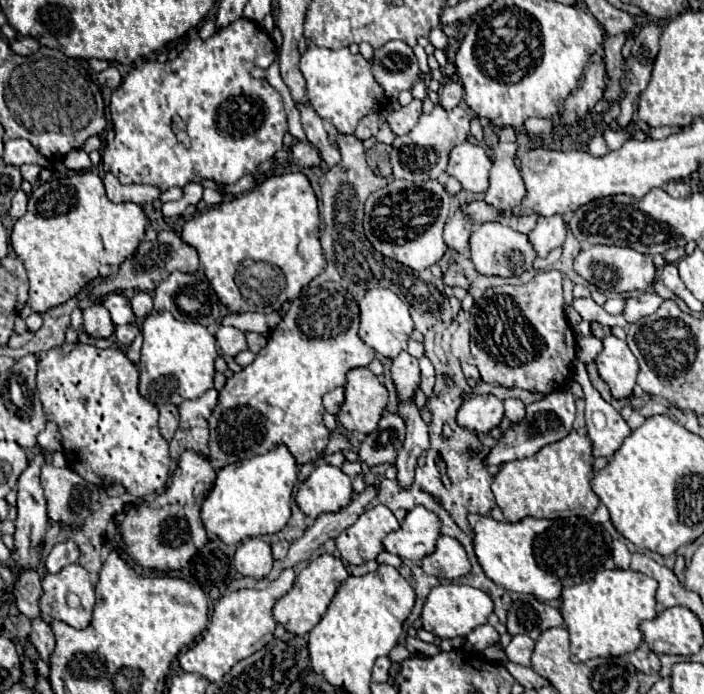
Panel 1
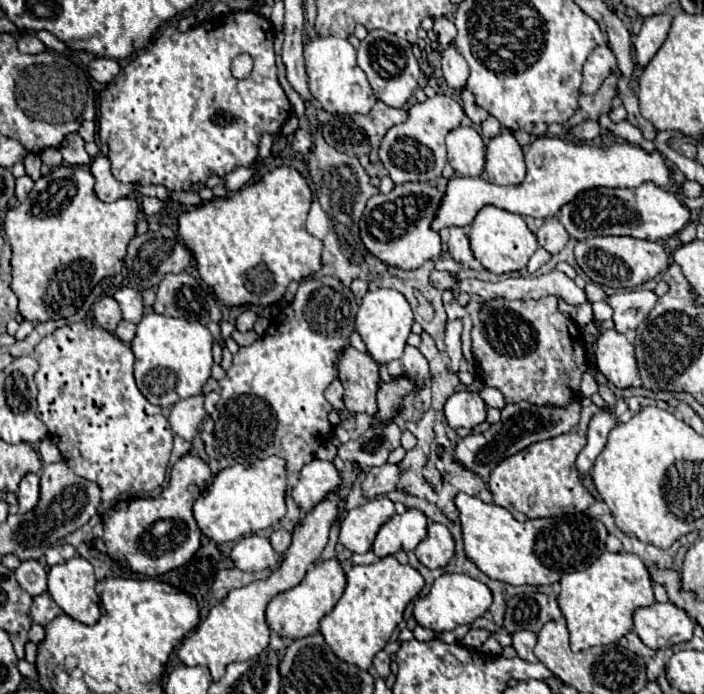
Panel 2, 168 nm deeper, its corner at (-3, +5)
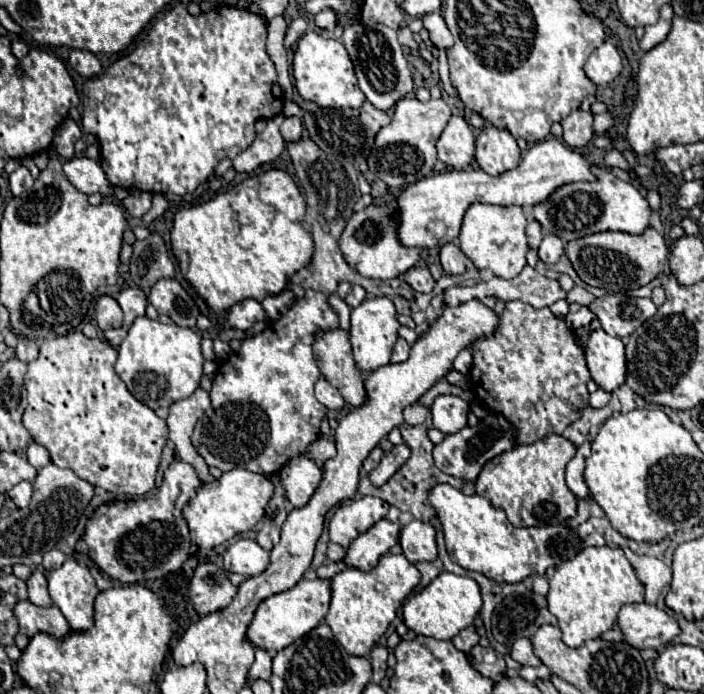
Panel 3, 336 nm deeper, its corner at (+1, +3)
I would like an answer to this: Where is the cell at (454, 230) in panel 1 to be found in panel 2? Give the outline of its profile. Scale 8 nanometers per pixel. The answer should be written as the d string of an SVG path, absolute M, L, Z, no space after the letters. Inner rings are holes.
M463 227L449 229L449 253L459 263L467 263L473 259L473 251L469 247L469 237Z

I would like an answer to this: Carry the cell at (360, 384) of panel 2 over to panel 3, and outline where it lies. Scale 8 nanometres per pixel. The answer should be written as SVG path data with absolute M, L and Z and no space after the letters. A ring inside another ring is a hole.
M341 327L331 331L317 331L313 341L313 355L317 359L321 375L339 389L339 393L351 407L365 403L363 379L353 361L347 331L343 331Z

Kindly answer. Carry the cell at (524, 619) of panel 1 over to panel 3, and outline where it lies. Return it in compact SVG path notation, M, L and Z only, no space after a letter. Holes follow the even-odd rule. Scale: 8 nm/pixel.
M533 591L513 593L505 597L493 615L493 637L499 643L513 643L515 639L531 639L541 625L557 625L557 619L547 609L547 599Z

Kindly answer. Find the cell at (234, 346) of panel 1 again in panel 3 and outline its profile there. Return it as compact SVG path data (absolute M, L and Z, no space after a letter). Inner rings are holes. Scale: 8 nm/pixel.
M245 299L243 303L237 303L235 307L229 309L229 315L227 315L229 325L233 329L241 329L241 331L247 331L257 321L263 321L263 319L265 319L265 309L255 299Z

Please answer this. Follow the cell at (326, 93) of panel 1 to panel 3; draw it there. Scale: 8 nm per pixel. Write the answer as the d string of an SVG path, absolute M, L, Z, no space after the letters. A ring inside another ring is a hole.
M315 31L305 33L297 41L297 51L293 55L293 75L295 87L305 101L313 101L321 107L337 107L337 109L359 109L365 101L365 95L357 87L357 77L353 71L353 63L347 55L347 49L337 39L321 37Z

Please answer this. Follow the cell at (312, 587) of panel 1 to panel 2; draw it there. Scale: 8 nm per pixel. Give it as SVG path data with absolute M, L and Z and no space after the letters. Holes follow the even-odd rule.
M329 559L329 561L321 561L317 565L313 565L305 579L289 589L289 591L283 591L279 593L277 597L271 599L271 603L267 605L267 623L269 627L285 637L285 639L303 639L307 635L313 635L319 631L319 621L321 617L325 617L339 601L339 597L343 595L343 589L347 585L347 579L345 579L345 573L343 573L343 567L337 559Z

